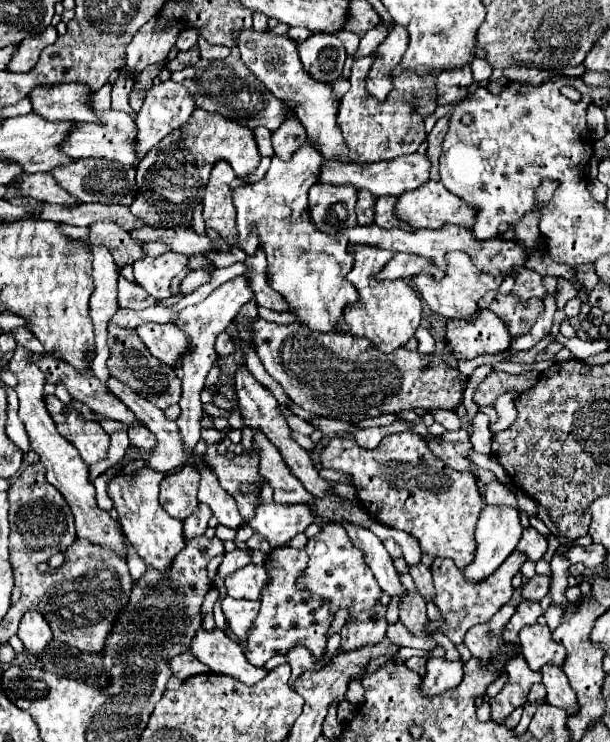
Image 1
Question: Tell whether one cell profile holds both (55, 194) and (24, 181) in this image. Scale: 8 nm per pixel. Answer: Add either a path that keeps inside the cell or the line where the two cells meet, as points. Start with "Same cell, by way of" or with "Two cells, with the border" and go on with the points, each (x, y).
Same cell, by way of (40, 187)

